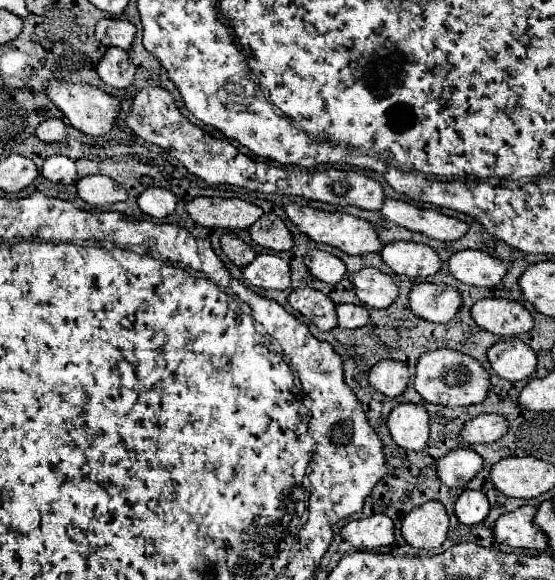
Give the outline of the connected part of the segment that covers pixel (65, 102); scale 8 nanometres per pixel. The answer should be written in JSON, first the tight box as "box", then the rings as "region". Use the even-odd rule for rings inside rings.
{"box":[48,81,120,137],"region":[[[50,81],[50,89],[48,89],[48,97],[52,99],[52,103],[64,113],[64,117],[70,121],[72,127],[76,127],[78,131],[98,137],[108,133],[116,119],[118,119],[118,111],[120,111],[120,99],[104,93],[98,87],[92,85],[74,85],[74,83],[62,83],[62,81]]]}

